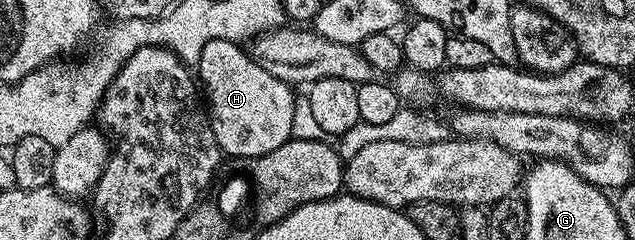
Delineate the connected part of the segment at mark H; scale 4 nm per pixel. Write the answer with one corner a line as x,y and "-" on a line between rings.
212,40
203,46
201,61
195,66
199,77
200,87
203,89
204,99
207,101
207,111
213,122
213,133
219,142
222,153
226,157
238,156
244,162
252,162
263,154
271,154
271,150
279,150
283,142
292,137
291,122
295,119
298,101
293,100
294,89
284,84
275,74
263,70
259,62
253,59
248,51
245,52
240,43
232,40

